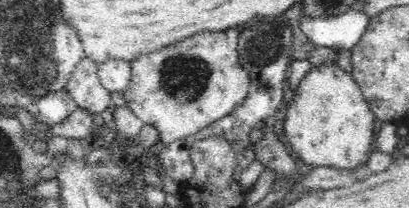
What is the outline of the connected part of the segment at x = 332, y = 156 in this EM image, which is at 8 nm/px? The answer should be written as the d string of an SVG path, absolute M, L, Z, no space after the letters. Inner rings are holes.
M336 63L319 64L313 67L301 80L298 89L293 94L293 100L287 104L284 119L284 131L289 146L307 166L330 166L337 170L355 170L363 166L371 156L375 140L376 116L365 101L362 90L352 77L352 73L343 70Z

